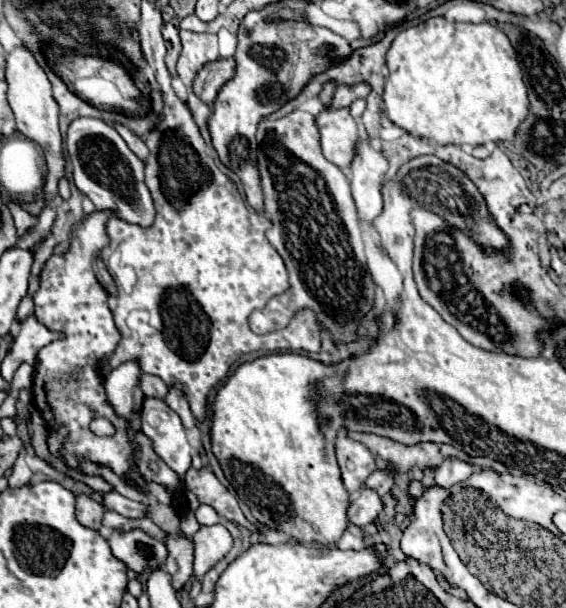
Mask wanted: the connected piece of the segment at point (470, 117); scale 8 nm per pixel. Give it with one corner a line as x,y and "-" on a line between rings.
431,17
413,27
403,29
387,51
389,77
385,81
383,105
387,117
407,129
411,135
433,139
447,145
481,145
487,141
509,141
515,129
529,113
527,89
523,83
521,67
509,37
493,23
457,23
445,17

